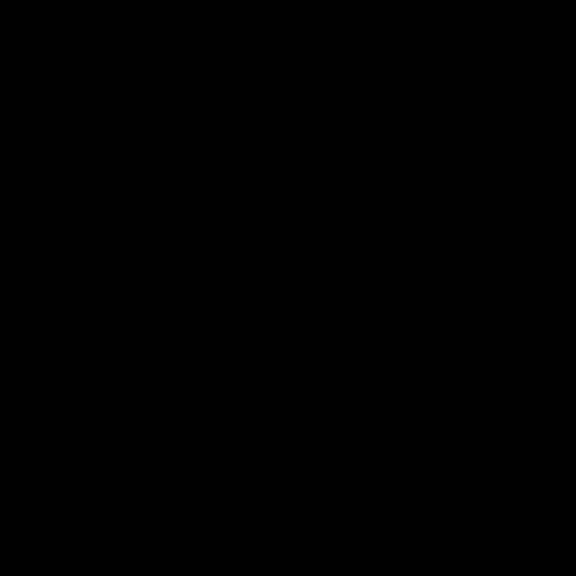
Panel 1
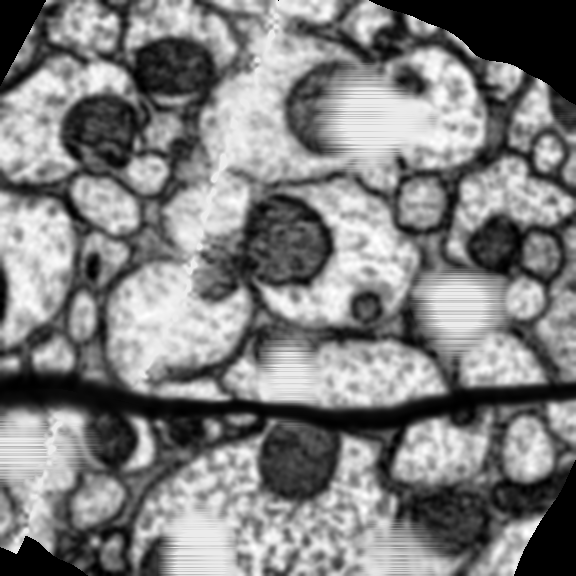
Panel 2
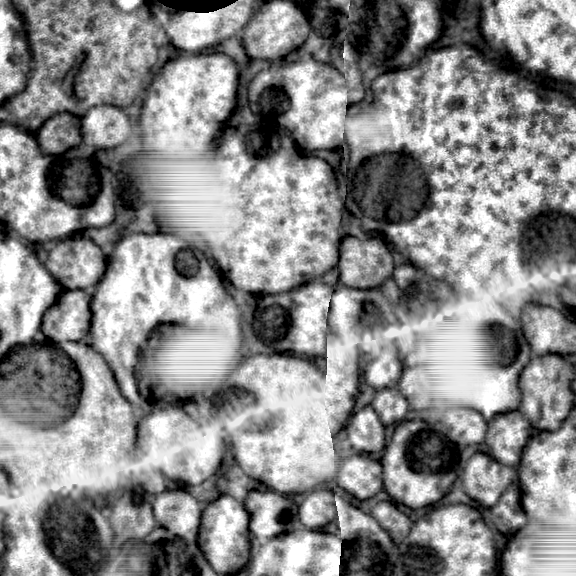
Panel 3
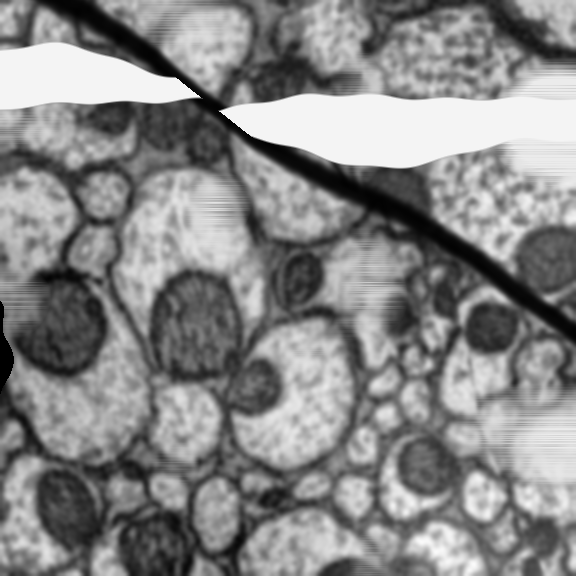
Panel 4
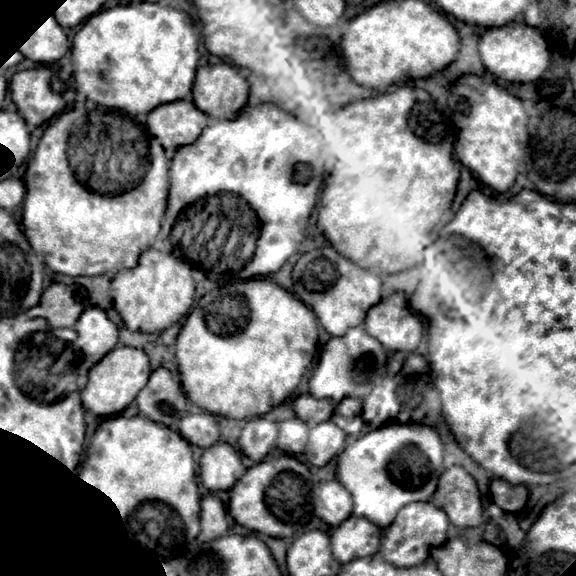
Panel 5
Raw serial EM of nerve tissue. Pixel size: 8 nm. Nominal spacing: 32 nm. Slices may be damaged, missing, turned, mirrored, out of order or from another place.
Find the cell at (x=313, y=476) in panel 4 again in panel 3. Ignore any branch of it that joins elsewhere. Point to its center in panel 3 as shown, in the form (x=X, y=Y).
(x=322, y=507)

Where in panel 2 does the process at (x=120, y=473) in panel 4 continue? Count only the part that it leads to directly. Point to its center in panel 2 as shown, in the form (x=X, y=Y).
(x=164, y=132)

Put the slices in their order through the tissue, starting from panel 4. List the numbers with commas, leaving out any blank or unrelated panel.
4, 5, 2, 3

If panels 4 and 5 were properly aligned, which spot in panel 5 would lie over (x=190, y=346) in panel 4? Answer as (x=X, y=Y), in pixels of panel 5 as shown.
(x=203, y=241)

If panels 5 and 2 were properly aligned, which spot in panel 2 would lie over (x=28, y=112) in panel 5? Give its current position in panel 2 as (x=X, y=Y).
(x=350, y=17)

